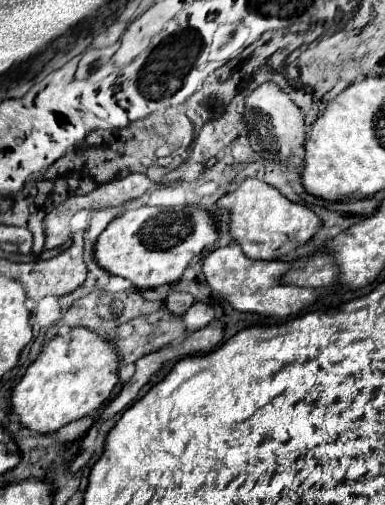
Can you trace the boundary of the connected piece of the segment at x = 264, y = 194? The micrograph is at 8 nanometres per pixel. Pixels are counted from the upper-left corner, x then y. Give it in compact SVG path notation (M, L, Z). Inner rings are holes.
M259 179L237 183L217 201L217 209L229 213L229 233L249 259L289 259L297 245L309 241L321 227L319 217L311 209L285 199L275 187Z

